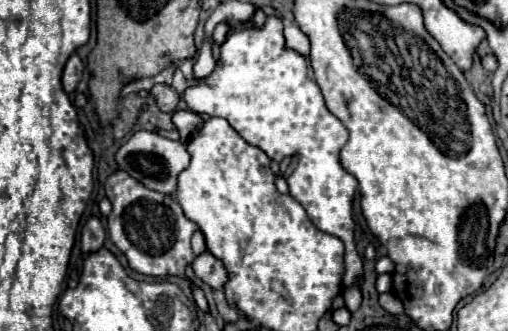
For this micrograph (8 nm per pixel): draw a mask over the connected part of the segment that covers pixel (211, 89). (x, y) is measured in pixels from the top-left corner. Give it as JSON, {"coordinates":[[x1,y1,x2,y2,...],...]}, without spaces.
{"coordinates":[[267,17,267,23,263,29,255,29,253,25,243,27,237,25,239,29,235,33,229,33,227,41,221,45,221,57,217,61,215,71,199,81,201,85,189,87,185,91,185,101,191,111,195,113,205,113,205,115,215,115,227,119,227,123,249,143,259,147,261,151,267,153,269,159,281,161,283,157,297,157,297,165,293,173,287,179,289,185,289,195,297,199,313,225,329,235,339,237,345,243,345,271,343,271,343,287,349,289,359,283,363,275,363,261,357,255,355,241,353,241,353,215,351,215,351,205,353,205,353,193,357,189,357,179,347,173,341,163,339,163,339,151,349,139,347,127,327,111,323,95,319,85,307,77,307,59,295,51,285,49,285,39,283,39,283,21,279,17]]}

